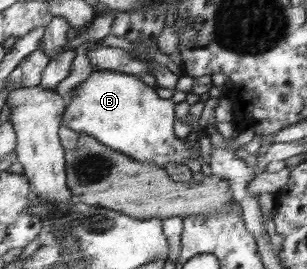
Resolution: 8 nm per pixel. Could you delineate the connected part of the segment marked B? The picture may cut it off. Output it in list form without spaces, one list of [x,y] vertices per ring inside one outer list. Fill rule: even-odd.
[[[92,71],[92,75],[82,81],[75,89],[74,96],[68,101],[68,106],[63,114],[63,126],[84,133],[100,140],[100,143],[108,147],[116,148],[124,152],[138,162],[150,162],[160,167],[168,165],[168,162],[186,164],[188,159],[196,159],[193,153],[196,147],[190,145],[188,138],[179,138],[173,129],[175,117],[175,103],[172,99],[160,99],[152,87],[145,85],[138,76],[125,75],[116,71]]]

